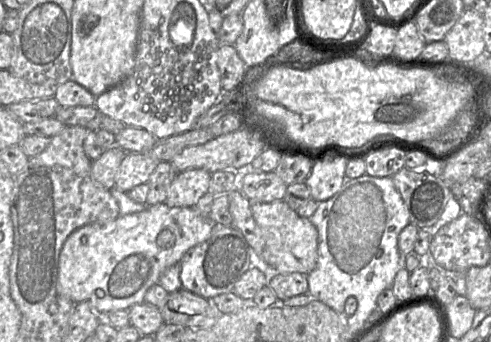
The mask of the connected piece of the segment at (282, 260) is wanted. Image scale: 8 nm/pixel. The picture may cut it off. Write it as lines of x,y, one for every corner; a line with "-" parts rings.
284,199
252,202
251,210
264,237
262,261
269,267
269,278
271,272
308,275
316,266
318,251
318,232
309,218
299,216

